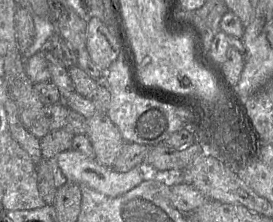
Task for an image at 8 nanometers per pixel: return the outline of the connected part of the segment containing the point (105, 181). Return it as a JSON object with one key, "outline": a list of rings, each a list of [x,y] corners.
{"outline":[[[73,149],[57,154],[55,164],[68,182],[86,185],[111,198],[125,194],[143,180],[154,178],[152,175],[156,174],[145,166],[137,166],[124,173],[116,172],[112,167],[102,166],[95,159]]]}

